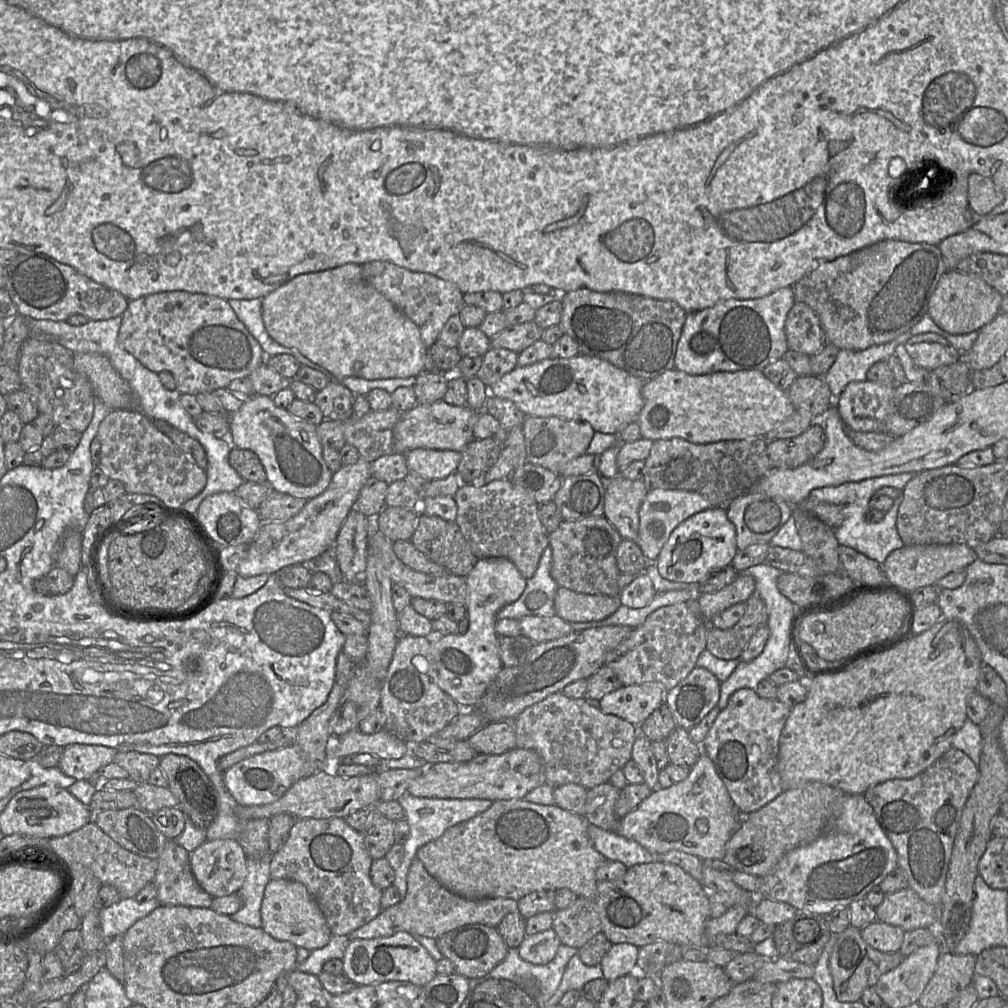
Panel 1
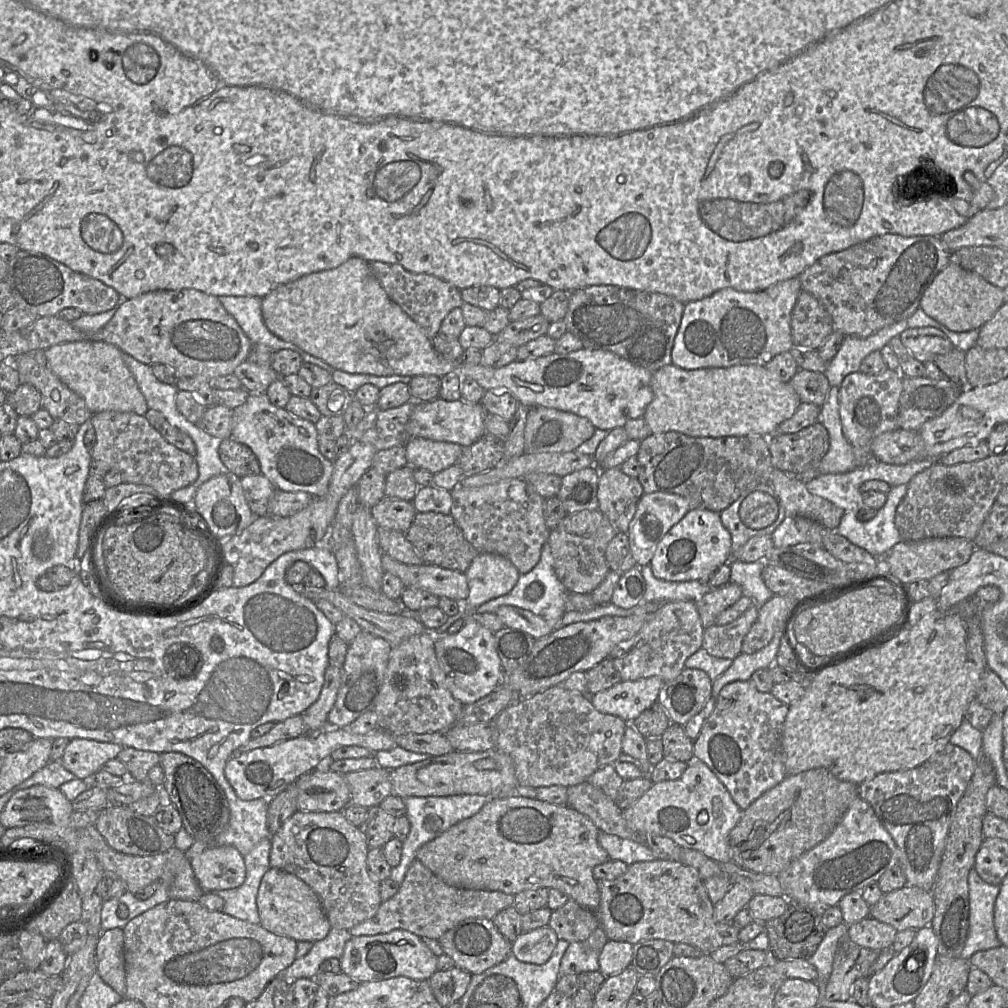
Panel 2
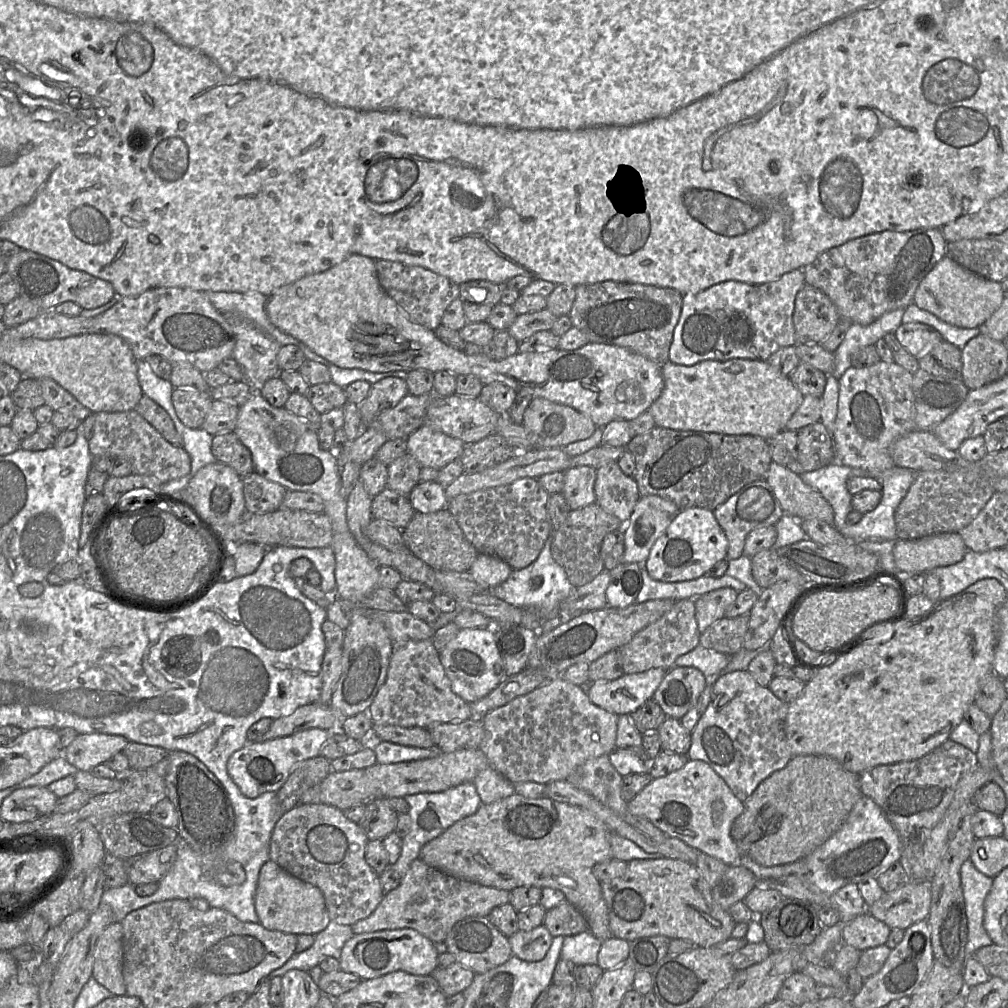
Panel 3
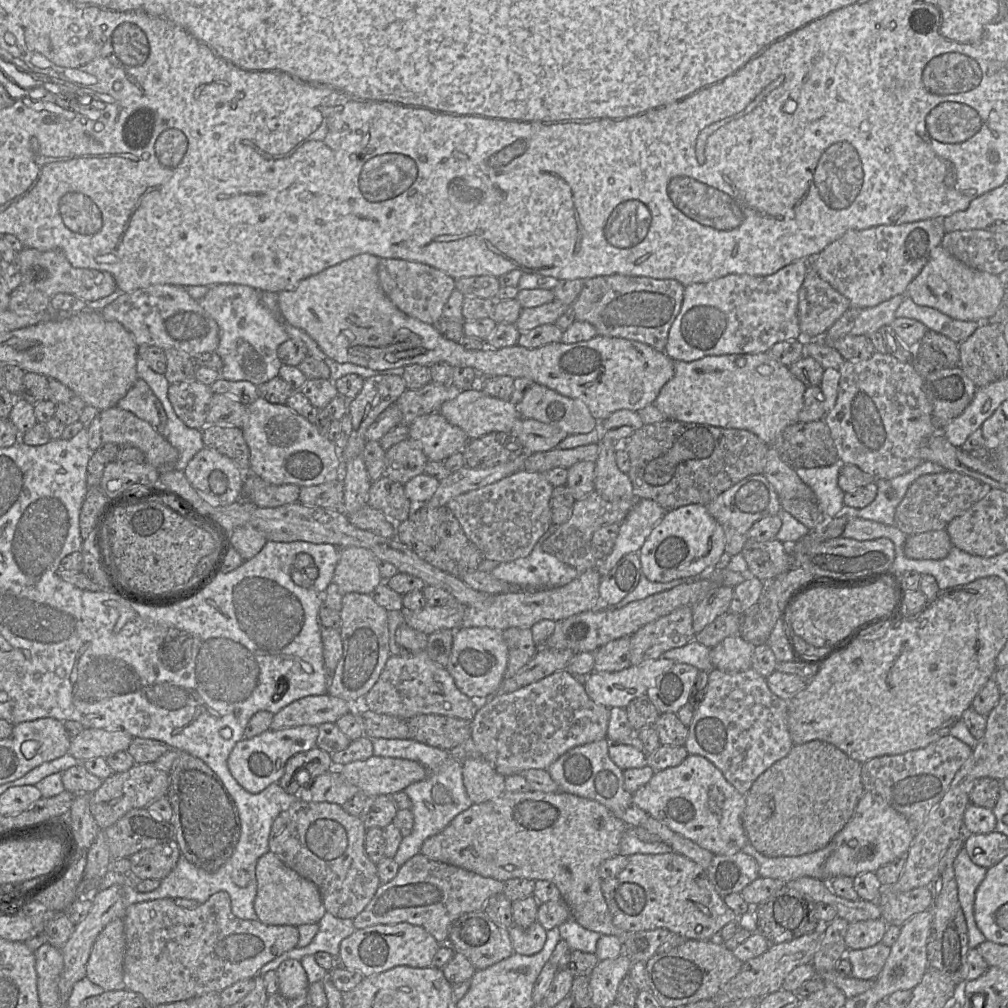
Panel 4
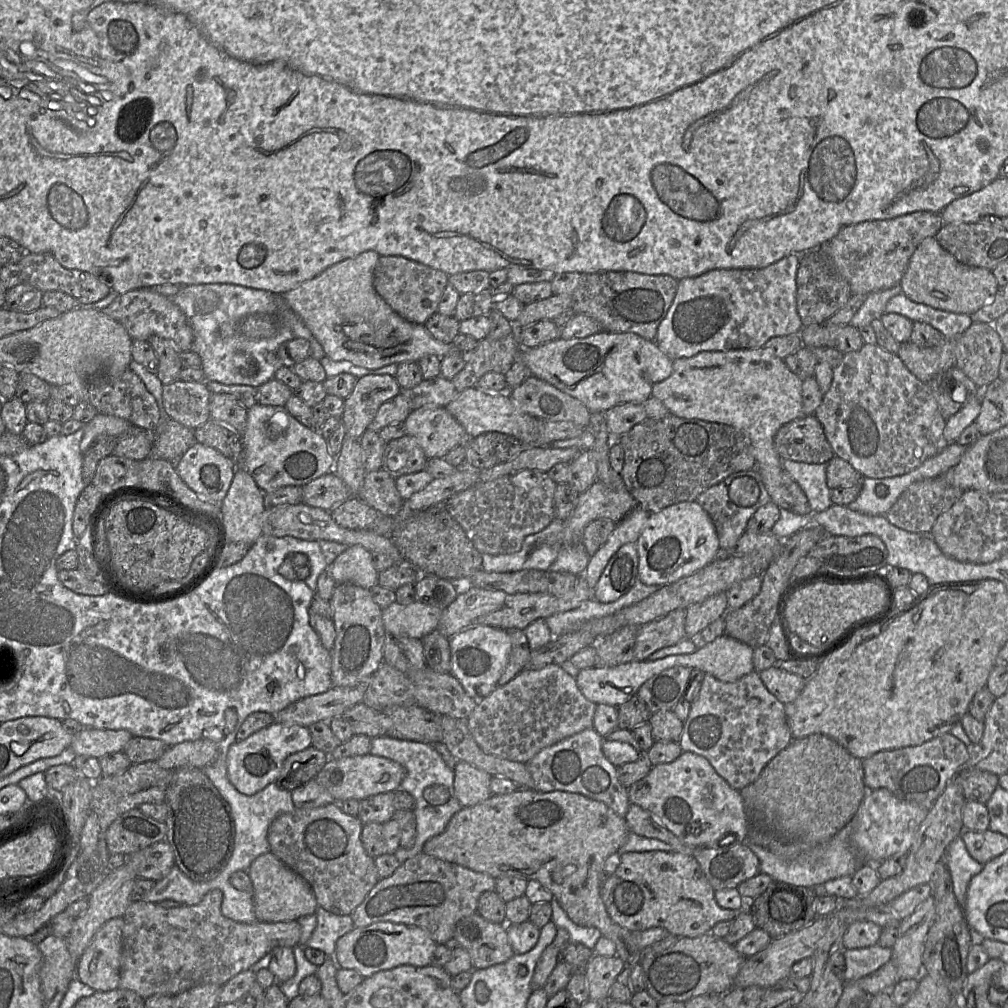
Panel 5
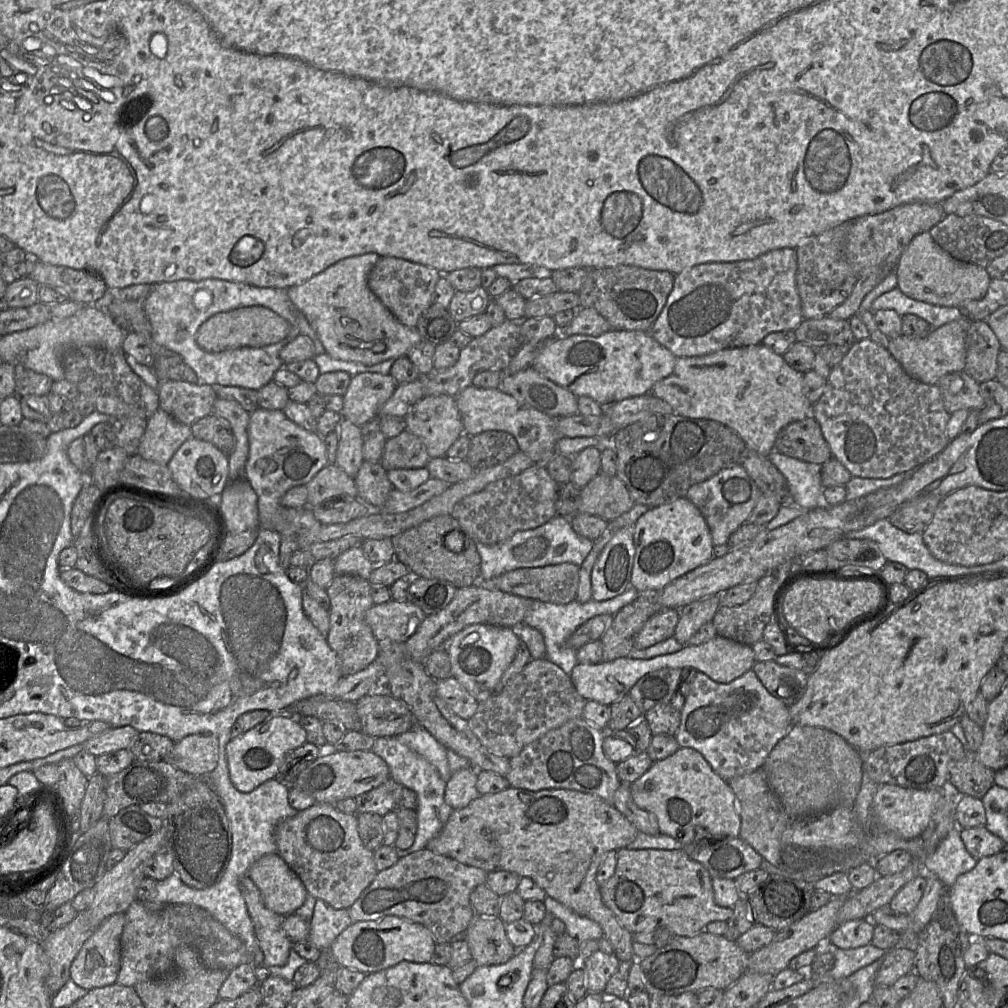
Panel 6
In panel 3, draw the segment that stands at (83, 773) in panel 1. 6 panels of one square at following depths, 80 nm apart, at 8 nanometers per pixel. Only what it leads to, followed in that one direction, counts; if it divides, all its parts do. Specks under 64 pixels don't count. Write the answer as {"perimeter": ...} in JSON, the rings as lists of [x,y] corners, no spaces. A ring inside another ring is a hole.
{"perimeter":[[[79,734],[63,750],[63,757],[77,770],[90,772],[95,766],[122,752],[128,743],[129,741],[120,735]]]}

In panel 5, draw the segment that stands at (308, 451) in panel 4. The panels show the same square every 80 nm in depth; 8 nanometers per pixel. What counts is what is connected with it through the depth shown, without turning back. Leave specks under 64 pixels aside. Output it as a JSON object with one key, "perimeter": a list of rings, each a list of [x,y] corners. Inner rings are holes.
{"perimeter":[[[256,403],[247,409],[246,429],[242,435],[242,441],[242,465],[238,467],[243,467],[253,477],[263,493],[273,492],[285,486],[304,486],[334,471],[336,457],[331,455],[327,440],[320,432],[301,424],[282,406],[265,406]]]}

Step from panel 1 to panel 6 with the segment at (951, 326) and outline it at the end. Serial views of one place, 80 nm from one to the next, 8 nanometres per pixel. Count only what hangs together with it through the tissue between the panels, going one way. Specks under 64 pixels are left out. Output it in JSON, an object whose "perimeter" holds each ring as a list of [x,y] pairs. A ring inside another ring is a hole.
{"perimeter":[[[922,232],[911,240],[896,265],[895,273],[897,287],[906,296],[947,307],[959,307],[965,301],[983,298],[991,281],[985,268],[952,257],[933,240],[929,232]]]}

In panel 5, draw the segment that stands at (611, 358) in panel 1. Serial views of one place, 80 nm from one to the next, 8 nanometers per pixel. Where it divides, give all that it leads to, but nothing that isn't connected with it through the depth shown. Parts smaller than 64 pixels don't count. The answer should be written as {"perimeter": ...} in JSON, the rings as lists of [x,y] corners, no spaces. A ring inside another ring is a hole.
{"perimeter":[[[605,271],[582,274],[582,281],[572,294],[572,309],[575,314],[593,318],[602,331],[640,335],[647,340],[655,340],[659,324],[665,318],[677,292],[678,280],[669,275],[649,275],[632,271]]]}

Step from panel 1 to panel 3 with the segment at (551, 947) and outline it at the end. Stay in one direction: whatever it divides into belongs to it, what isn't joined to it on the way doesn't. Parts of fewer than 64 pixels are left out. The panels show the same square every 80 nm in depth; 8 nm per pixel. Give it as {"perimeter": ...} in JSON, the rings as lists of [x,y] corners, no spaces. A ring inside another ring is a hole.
{"perimeter":[[[542,924],[530,931],[518,930],[509,937],[512,954],[524,961],[542,960],[552,943],[553,936]]]}

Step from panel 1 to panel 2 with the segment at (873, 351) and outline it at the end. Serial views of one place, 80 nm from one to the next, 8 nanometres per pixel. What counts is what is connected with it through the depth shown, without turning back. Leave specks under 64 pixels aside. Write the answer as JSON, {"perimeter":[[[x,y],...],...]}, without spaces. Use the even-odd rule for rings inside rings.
{"perimeter":[[[901,320],[865,338],[845,336],[824,372],[830,385],[839,388],[845,376],[860,371],[861,362],[869,353],[880,351],[893,337],[899,336],[907,328],[907,320]]]}

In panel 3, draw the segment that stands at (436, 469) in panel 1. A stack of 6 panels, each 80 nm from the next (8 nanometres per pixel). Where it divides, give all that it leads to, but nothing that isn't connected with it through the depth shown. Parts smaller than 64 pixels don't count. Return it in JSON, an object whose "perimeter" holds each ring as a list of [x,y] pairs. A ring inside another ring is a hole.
{"perimeter":[[[425,424],[407,438],[407,452],[422,467],[441,470],[448,463],[459,459],[465,443]]]}

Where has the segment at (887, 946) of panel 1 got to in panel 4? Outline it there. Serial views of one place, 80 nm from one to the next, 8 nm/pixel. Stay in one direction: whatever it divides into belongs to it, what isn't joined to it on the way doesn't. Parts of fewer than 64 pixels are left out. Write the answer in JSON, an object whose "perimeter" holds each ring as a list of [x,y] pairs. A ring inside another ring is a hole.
{"perimeter":[[[882,919],[851,922],[845,935],[848,949],[864,949],[881,942],[888,924]]]}

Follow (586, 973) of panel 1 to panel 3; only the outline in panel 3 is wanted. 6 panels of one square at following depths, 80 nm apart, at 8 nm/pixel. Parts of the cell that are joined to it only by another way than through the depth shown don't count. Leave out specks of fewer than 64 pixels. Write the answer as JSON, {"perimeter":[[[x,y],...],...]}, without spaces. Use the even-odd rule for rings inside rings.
{"perimeter":[[[590,931],[565,936],[561,958],[569,960],[575,965],[597,964],[601,944],[602,941]]]}

